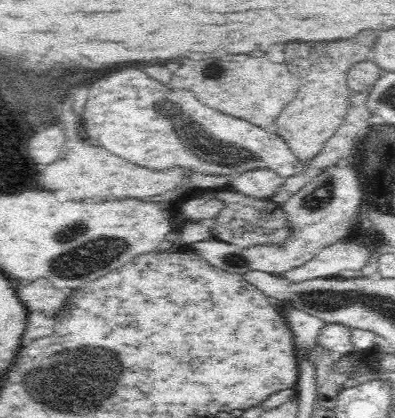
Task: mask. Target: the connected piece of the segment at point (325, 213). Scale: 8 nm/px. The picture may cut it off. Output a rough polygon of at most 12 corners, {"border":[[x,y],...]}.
{"border":[[334,168],[278,206],[285,239],[188,243],[227,273],[282,274],[360,225],[363,190]]}

